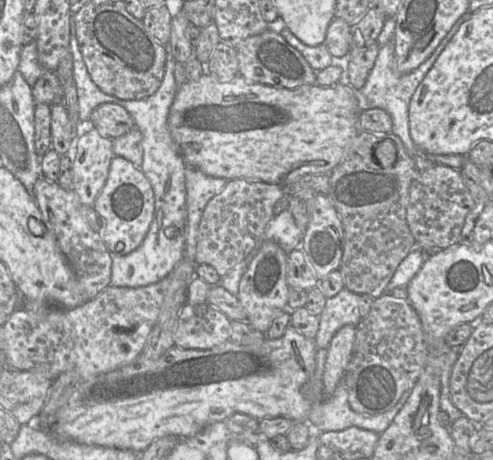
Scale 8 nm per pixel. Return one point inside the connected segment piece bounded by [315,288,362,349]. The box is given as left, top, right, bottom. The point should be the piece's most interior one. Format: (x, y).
(342, 309)

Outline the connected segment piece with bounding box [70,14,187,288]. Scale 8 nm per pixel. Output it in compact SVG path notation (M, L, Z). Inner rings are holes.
M73 14L70 30L72 36L70 52L78 95L79 120L81 122L90 121L94 109L104 103L117 104L130 114L135 127L142 136L143 162L141 170L152 187L155 199L153 220L140 246L125 256L112 257L110 285L138 288L155 284L164 279L184 257L186 240L187 209L184 162L168 127L170 107L177 93L174 78L176 61L170 52L169 44L167 44L165 73L158 90L153 95L141 100L121 100L103 93L92 81L77 42Z

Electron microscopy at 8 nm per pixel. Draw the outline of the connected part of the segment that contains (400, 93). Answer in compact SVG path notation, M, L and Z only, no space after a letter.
M468 11L461 16L452 26L447 35L442 39L434 52L419 67L407 74L399 73L395 67L393 39L392 42L381 46L374 66L371 69L364 86L358 91L362 97L362 100L364 101L364 105L367 108L380 108L390 115L393 123L392 134L400 138L407 153L412 157L413 160L415 156L415 144L410 137L408 119L411 97L429 70L432 68L446 45L456 34L460 25L468 18L470 14L471 13Z

